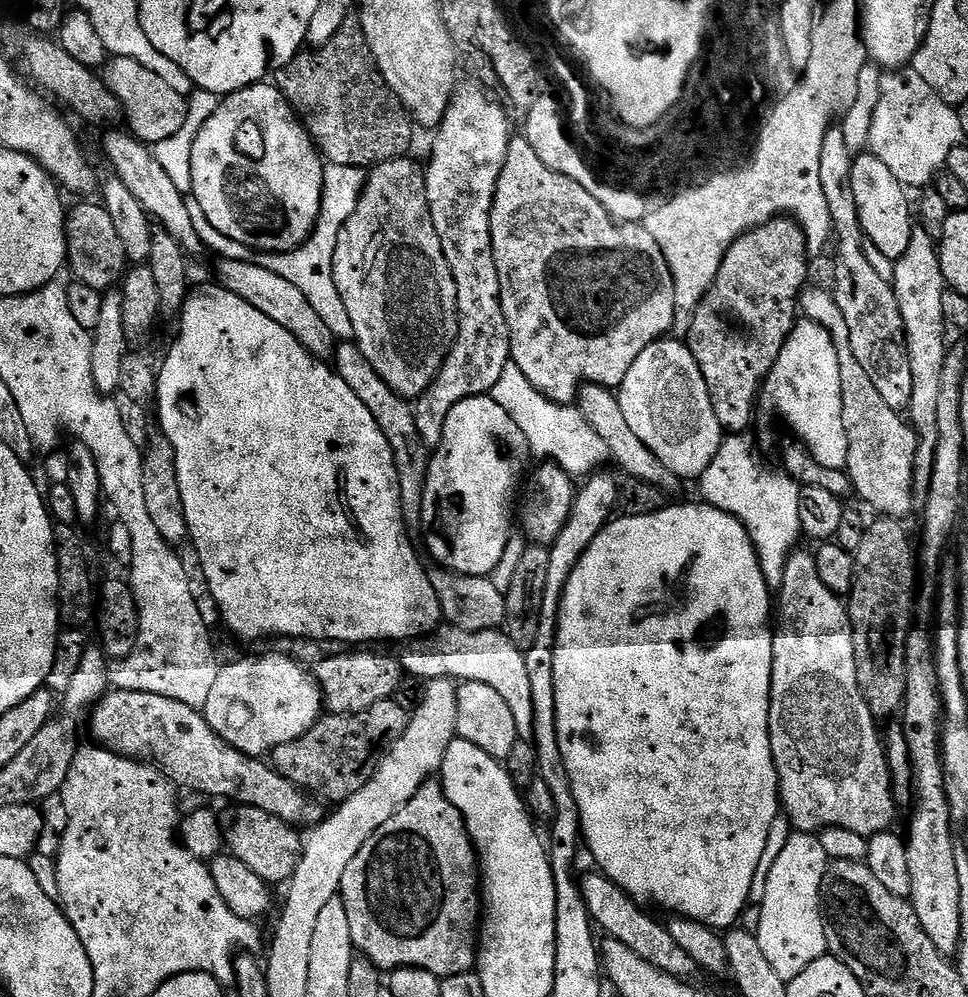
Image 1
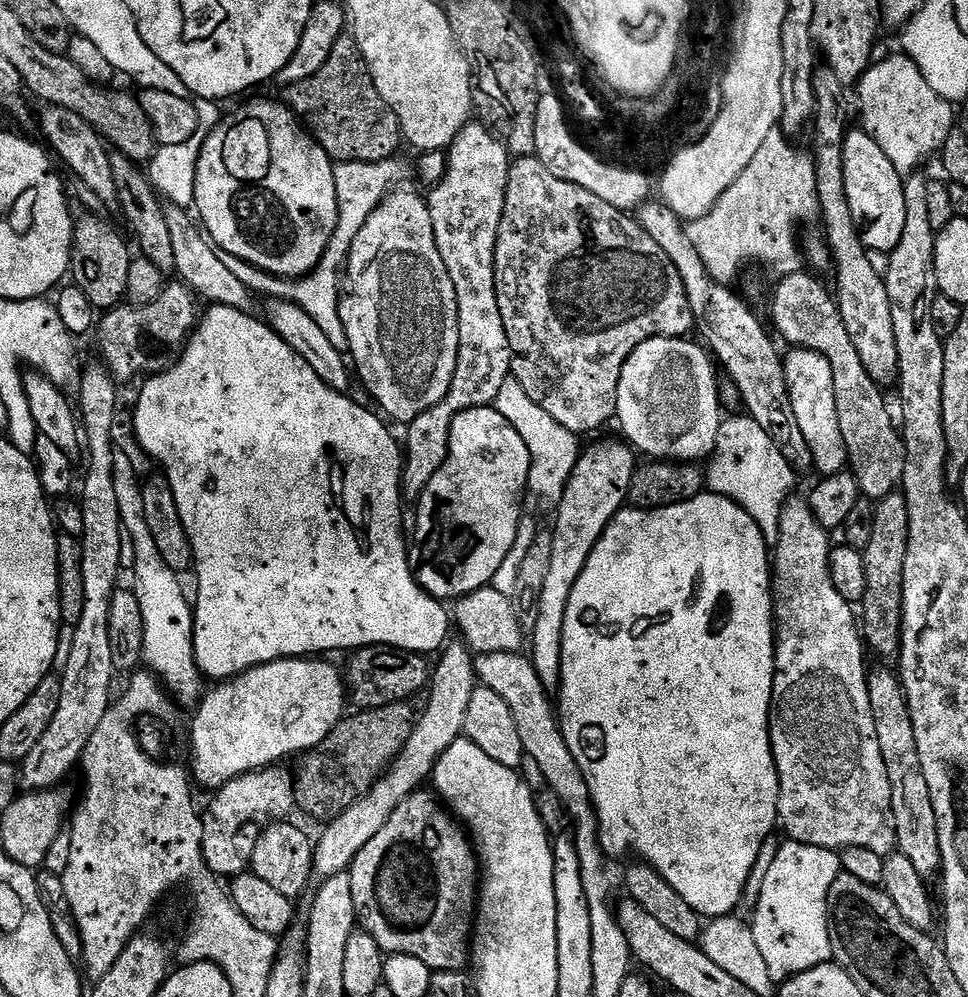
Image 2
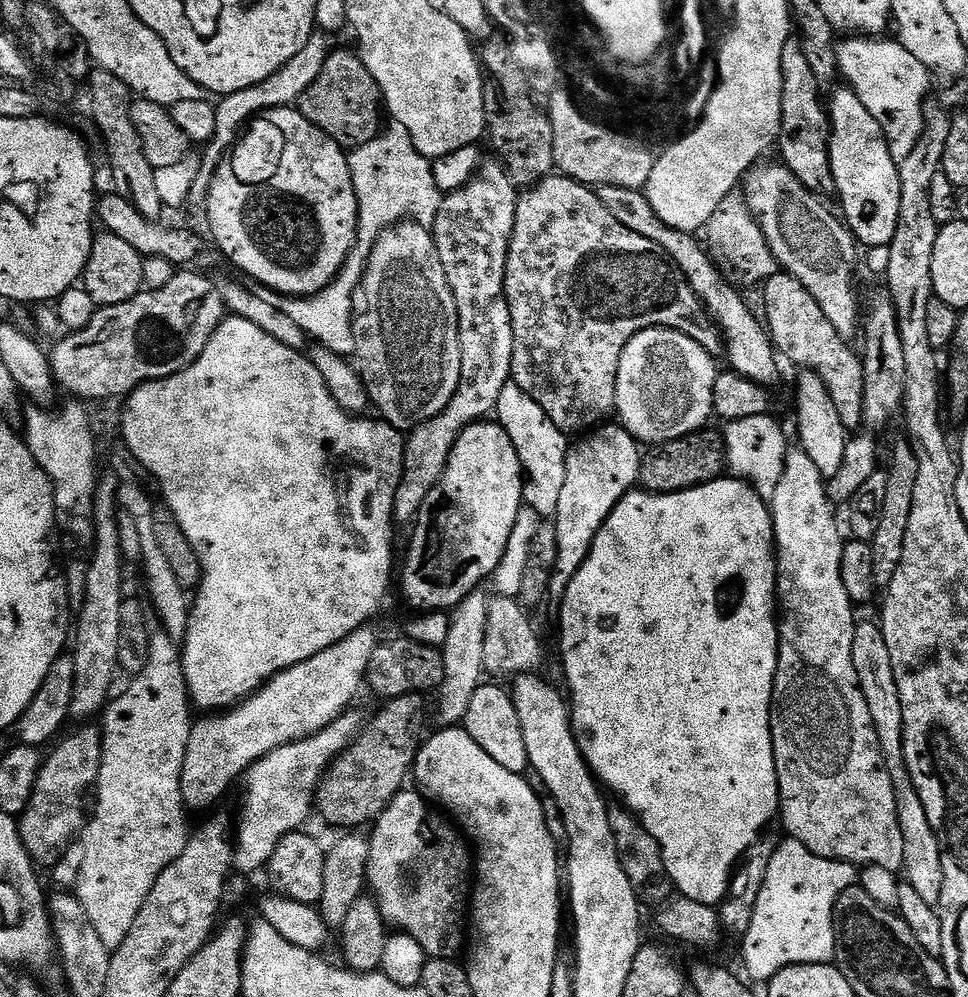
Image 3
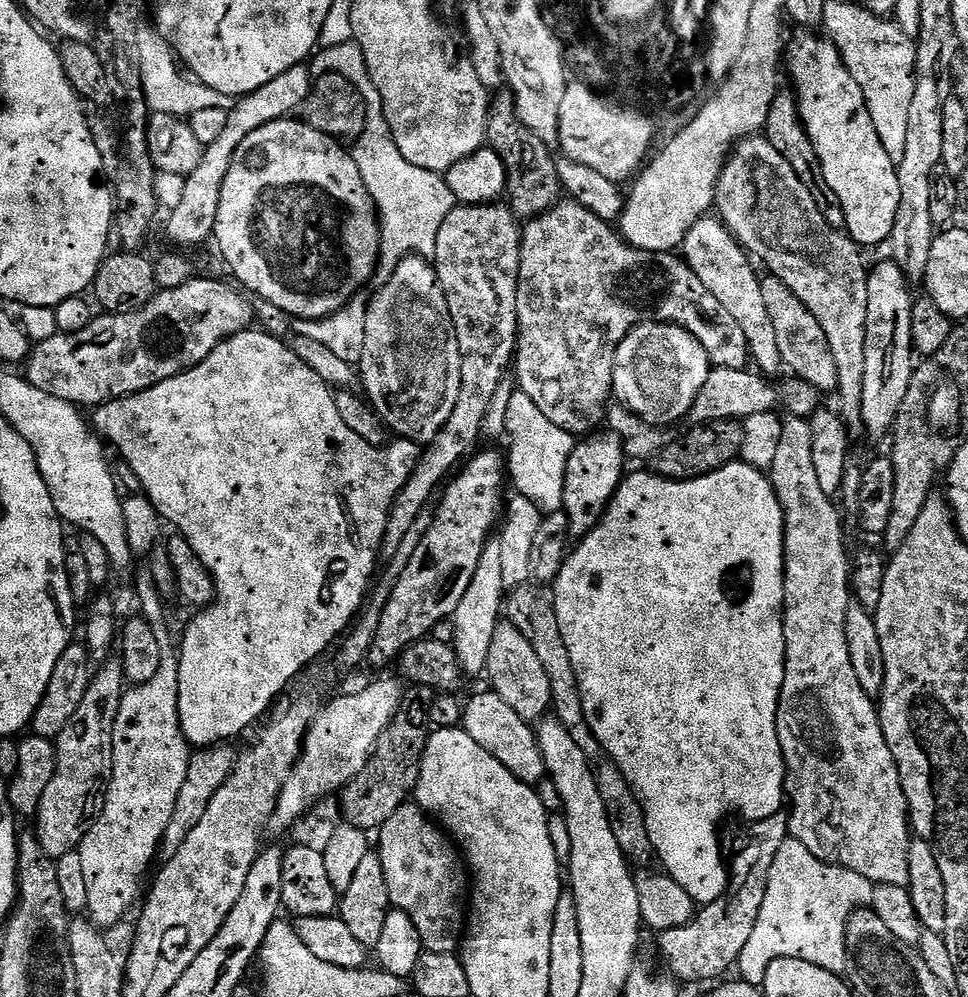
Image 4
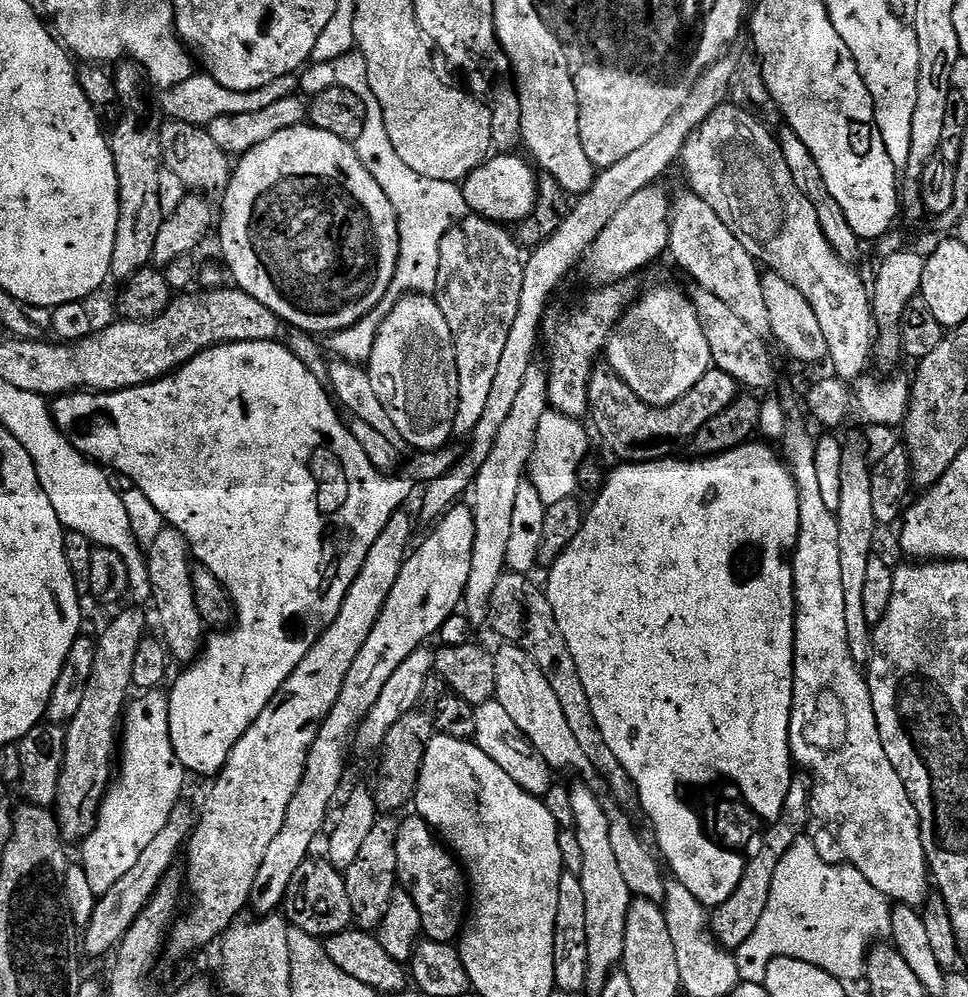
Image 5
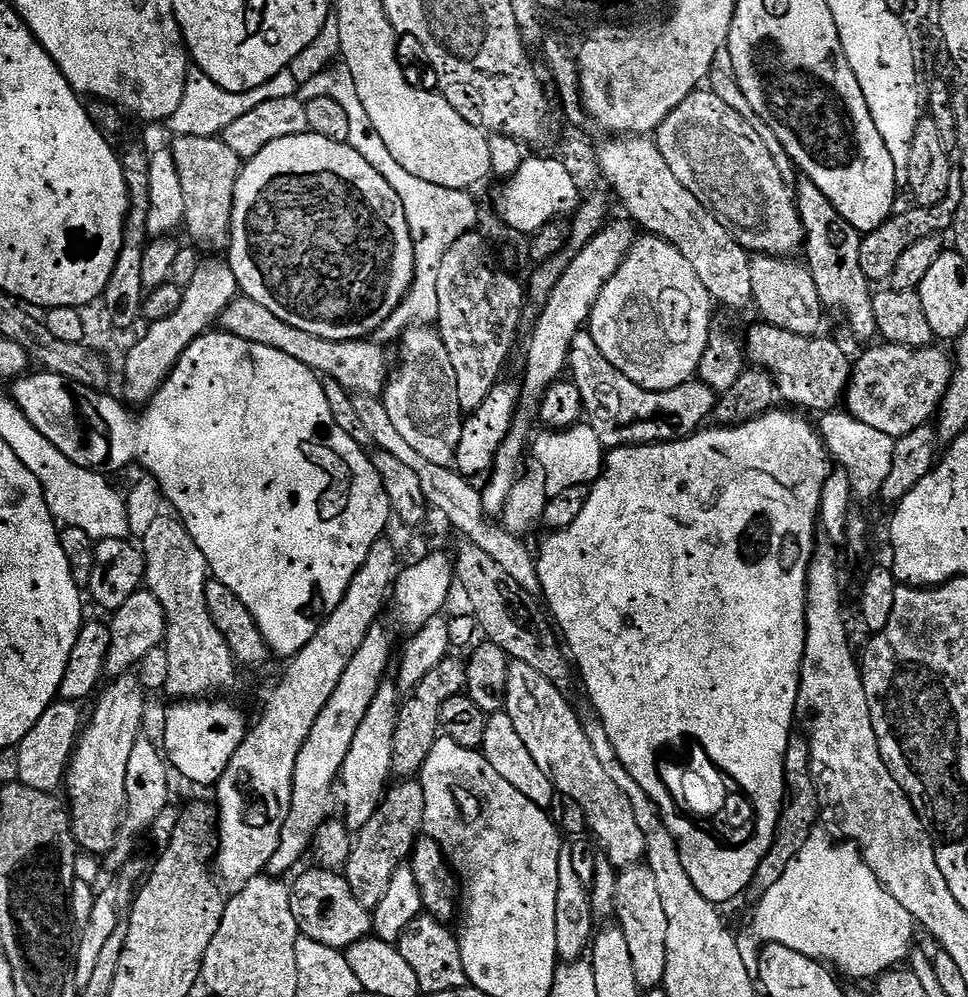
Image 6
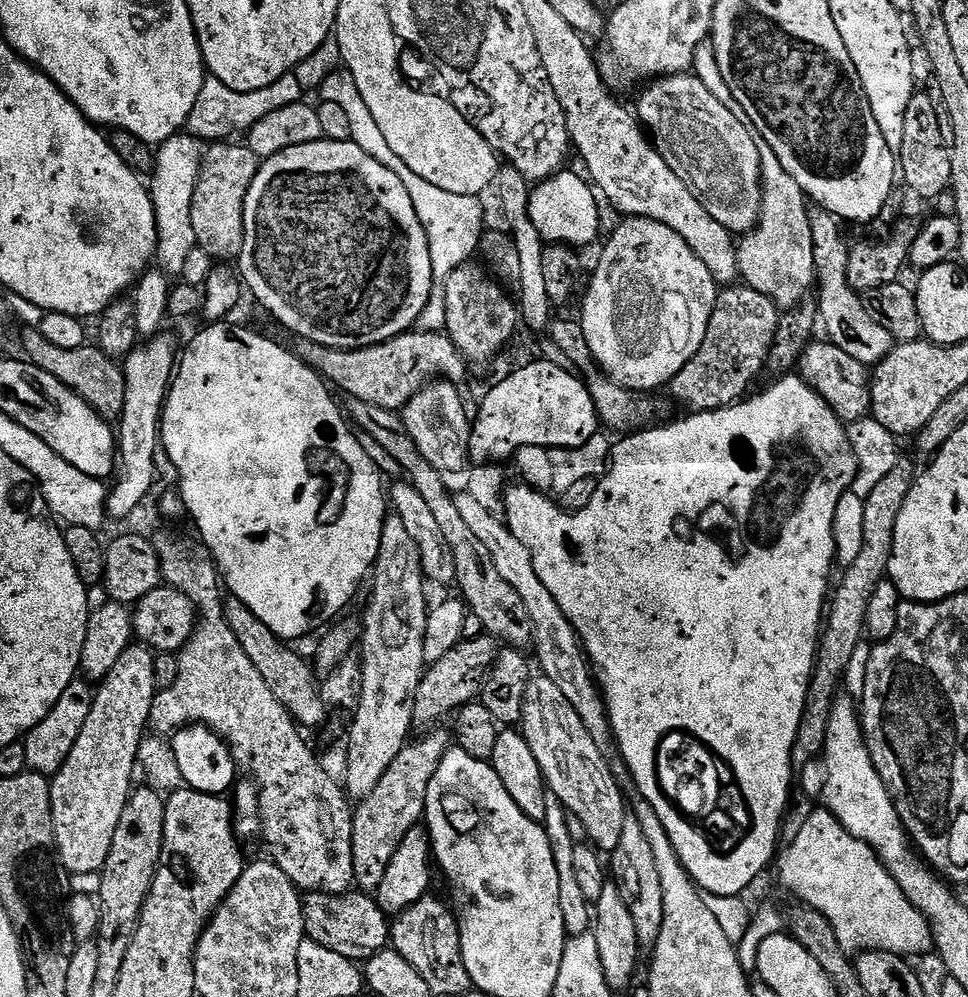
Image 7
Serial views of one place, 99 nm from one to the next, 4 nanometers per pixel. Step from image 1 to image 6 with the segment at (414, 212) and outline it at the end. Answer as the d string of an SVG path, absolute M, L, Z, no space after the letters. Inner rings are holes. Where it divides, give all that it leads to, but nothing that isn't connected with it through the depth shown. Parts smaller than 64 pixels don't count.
M435 327L410 328L404 333L402 343L398 371L389 379L382 397L386 410L398 434L402 434L422 458L443 468L452 468L466 419L458 402L458 374L454 374L450 354Z

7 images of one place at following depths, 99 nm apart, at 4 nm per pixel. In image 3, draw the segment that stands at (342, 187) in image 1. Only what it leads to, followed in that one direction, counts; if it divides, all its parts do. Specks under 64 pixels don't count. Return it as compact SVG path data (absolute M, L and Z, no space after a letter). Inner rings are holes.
M383 139L369 140L359 148L348 152L348 165L358 198L358 226L356 247L346 258L342 270L320 291L317 296L282 296L271 290L263 293L264 300L291 318L304 331L309 341L334 354L347 357L350 352L350 321L354 293L364 275L366 258L372 252L372 245L392 225L412 221L425 226L436 223L442 193L434 182L432 160L418 154L410 146L384 148Z

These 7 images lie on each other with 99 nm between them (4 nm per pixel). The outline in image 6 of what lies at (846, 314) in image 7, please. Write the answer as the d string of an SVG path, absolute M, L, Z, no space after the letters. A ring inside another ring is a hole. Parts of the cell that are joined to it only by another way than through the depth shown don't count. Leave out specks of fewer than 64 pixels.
M806 178L801 179L801 184L795 185L794 195L800 217L804 223L806 252L808 248L806 267L814 278L814 286L818 286L818 298L829 313L841 312L844 315L844 320L848 323L848 328L852 331L854 339L868 340L864 342L875 341L872 339L877 339L878 333L874 322L874 306L872 305L874 288L866 274L862 272L862 267L859 266L859 246L862 233L854 226L850 226L850 222L846 222L846 218L842 218L842 214L838 214L838 210L834 210L830 198L826 198L826 194L822 194L822 190L818 190L818 186L814 186L814 182L810 182Z

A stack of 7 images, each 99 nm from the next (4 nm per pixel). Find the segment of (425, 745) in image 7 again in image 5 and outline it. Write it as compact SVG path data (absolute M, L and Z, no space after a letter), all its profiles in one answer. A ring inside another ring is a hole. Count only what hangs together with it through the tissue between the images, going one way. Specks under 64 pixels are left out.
M384 814L376 819L369 837L358 850L354 862L345 869L344 881L350 899L353 925L359 931L375 931L379 929L382 918L386 918L386 910L390 910L390 898L398 891L396 867L398 866L398 830L400 820Z

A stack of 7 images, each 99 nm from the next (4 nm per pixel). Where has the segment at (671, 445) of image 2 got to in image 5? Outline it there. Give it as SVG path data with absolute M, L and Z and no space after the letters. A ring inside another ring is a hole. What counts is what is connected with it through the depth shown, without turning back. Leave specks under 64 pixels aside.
M652 288L643 296L612 329L606 360L642 402L661 408L678 402L713 367L710 342L702 334L691 295L683 296L676 288Z

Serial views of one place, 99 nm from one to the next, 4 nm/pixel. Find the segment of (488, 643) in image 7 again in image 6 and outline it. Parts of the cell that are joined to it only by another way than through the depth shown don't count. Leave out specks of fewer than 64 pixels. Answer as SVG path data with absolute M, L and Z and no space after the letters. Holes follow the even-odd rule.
M449 654L422 682L411 689L412 696L400 705L398 722L394 730L394 758L392 759L392 771L397 777L415 777L424 768L426 758L430 758L430 750L434 750L436 741L441 739L442 725L440 715L447 699L461 695L466 688L466 664L459 660L456 654Z

